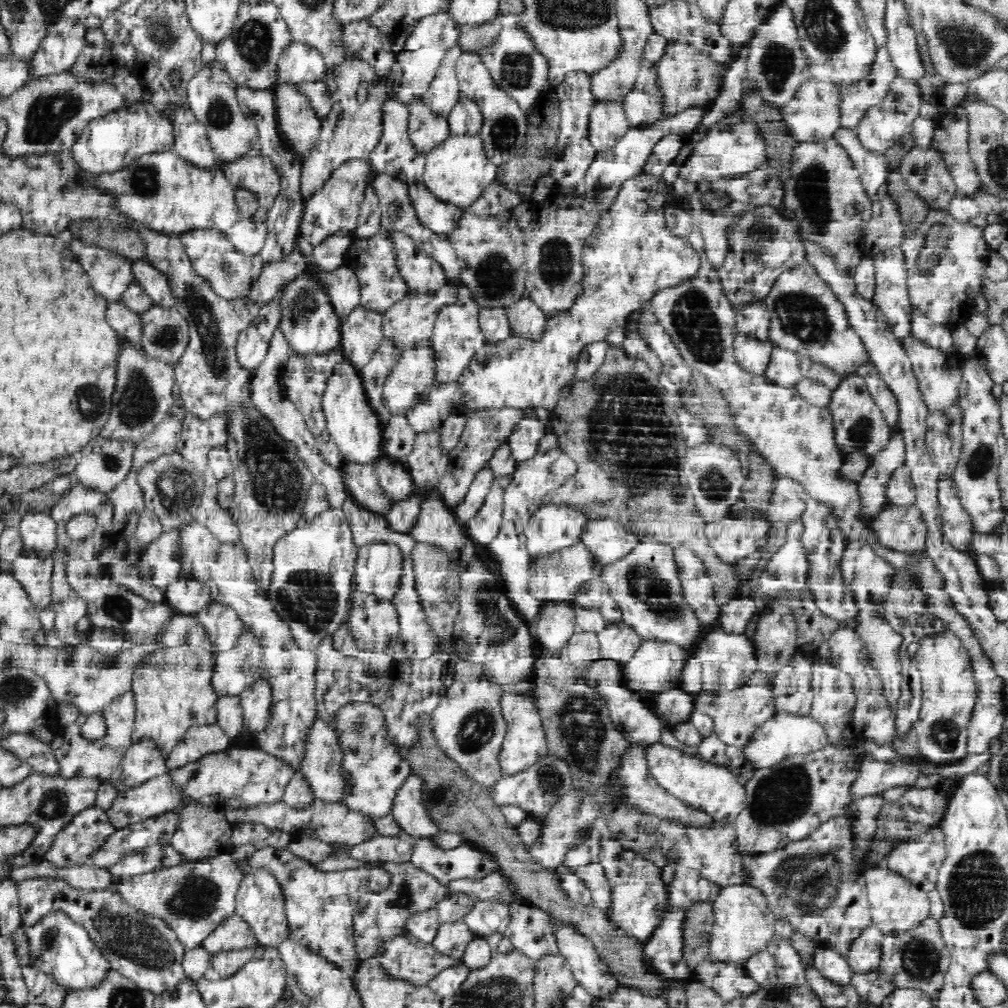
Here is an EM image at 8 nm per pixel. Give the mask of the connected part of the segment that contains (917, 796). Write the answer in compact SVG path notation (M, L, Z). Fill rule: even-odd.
M912 788L903 794L899 803L908 821L928 827L943 819L948 806L944 793L936 788Z

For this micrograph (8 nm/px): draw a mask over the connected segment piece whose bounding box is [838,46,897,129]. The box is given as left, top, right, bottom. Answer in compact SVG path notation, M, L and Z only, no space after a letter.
M885 46L878 47L866 78L850 85L838 85L839 125L847 129L856 128L863 114L870 107L882 102L896 72L888 50Z

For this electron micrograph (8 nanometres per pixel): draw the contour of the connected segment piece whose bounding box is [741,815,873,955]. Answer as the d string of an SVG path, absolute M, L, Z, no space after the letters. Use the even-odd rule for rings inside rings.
M846 815L832 817L826 822L822 822L810 836L807 836L801 841L786 843L781 849L773 849L769 853L759 853L756 855L756 858L741 858L741 867L743 872L741 884L758 889L759 892L765 896L769 912L772 913L777 920L786 920L790 923L790 926L792 926L795 932L799 932L802 936L809 938L809 940L814 940L822 945L828 945L833 949L836 949L836 951L842 955L847 955L854 940L862 934L862 931L866 927L873 924L866 877L864 877L864 872L868 869L868 866L864 864L863 859L858 856L858 841L856 841L856 836L851 829L851 822Z

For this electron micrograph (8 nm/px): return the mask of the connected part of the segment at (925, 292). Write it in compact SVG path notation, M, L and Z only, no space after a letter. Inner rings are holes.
M930 208L918 228L905 233L900 249L907 266L907 291L911 305L916 306L920 313L935 323L949 327L964 324L967 317L974 312L972 308L974 298L979 294L976 290L982 288L981 278L986 270L987 245L984 241L984 227L954 219L947 208ZM938 223L946 223L950 227L947 233L949 246L946 246L946 253L932 272L922 274L916 268L917 254L923 247L927 230Z

